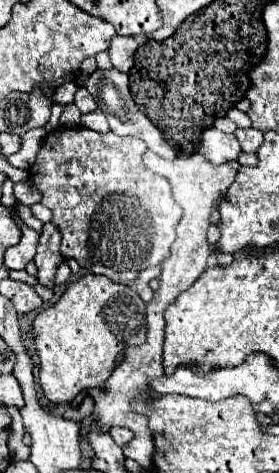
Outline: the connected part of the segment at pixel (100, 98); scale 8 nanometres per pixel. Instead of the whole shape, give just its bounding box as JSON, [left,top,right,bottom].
[86,67,178,159]

